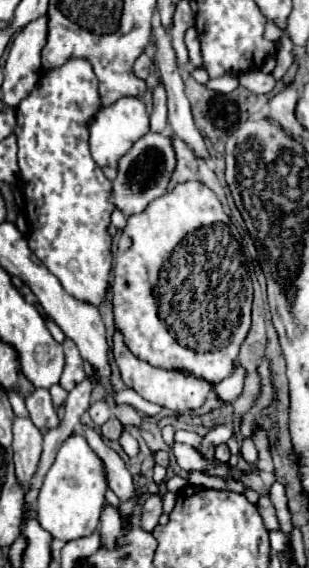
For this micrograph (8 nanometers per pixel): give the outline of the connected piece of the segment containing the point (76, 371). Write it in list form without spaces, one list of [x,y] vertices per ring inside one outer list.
[[[65,339],[63,341],[63,349],[65,349],[65,369],[63,369],[63,375],[61,375],[61,381],[59,385],[65,389],[65,391],[71,391],[77,383],[81,383],[85,379],[85,371],[83,371],[83,359],[81,355],[77,353],[77,349],[73,349],[73,341],[71,339]]]

